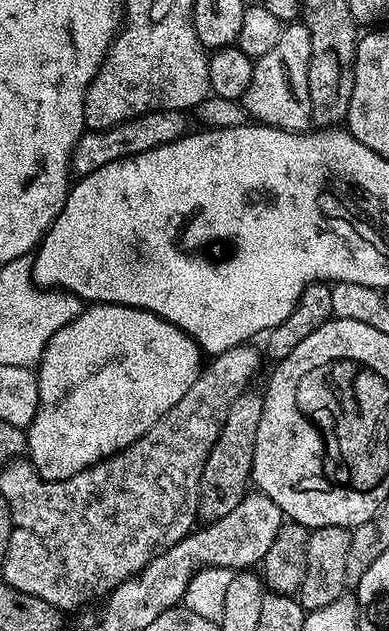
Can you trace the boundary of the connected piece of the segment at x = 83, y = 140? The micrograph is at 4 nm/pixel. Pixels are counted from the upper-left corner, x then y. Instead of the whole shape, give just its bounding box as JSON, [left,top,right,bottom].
[72,110,191,177]

